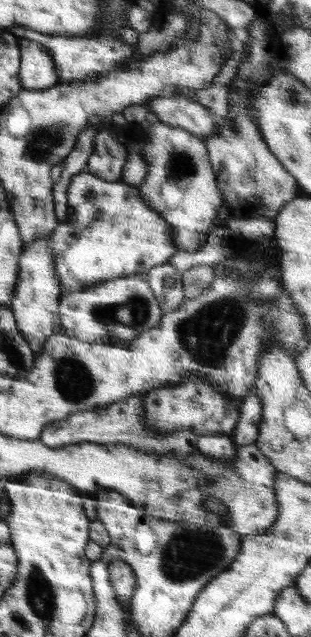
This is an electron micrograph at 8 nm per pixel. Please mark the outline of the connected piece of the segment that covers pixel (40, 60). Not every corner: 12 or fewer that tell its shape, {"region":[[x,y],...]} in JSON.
{"region":[[19,40],[20,82],[43,90],[59,84],[48,48]]}

